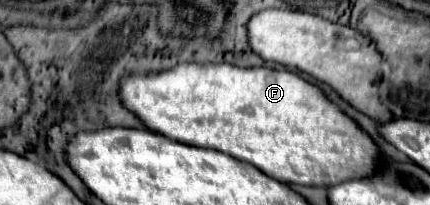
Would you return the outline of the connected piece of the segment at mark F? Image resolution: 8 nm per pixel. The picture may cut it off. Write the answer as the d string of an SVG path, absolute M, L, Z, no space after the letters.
M179 63L177 67L171 67L169 71L159 71L157 75L125 75L125 79L121 79L121 103L125 103L125 107L129 107L129 111L133 111L133 115L137 115L137 119L141 119L141 123L151 129L157 131L169 139L187 143L187 145L195 145L195 147L209 147L209 149L217 149L223 151L239 161L251 163L255 167L259 167L263 173L267 173L269 177L281 181L281 183L299 183L299 185L315 185L315 187L327 187L327 185L337 185L355 177L363 177L369 175L369 171L375 171L375 163L377 163L377 155L381 153L377 149L377 145L371 141L371 137L361 131L357 127L357 123L353 119L349 119L347 115L343 115L333 103L329 103L325 99L325 95L311 83L307 83L305 79L301 79L297 73L291 71L277 71L277 69L267 69L267 67L237 67L237 65L229 65L229 63Z

